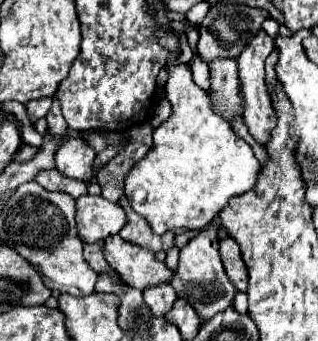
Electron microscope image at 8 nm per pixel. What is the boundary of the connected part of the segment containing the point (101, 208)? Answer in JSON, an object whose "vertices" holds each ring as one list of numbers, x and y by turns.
{"vertices":[[84,194,76,200,76,220,80,238,84,242,98,242,122,230,126,224,126,212,122,206,106,202,102,196]]}

